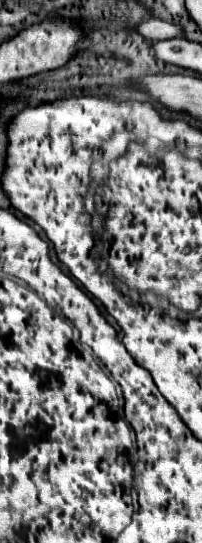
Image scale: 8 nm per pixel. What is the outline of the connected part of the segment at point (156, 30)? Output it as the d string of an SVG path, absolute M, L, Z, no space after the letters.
M146 18L140 24L134 26L134 30L138 34L142 34L142 38L150 38L150 40L166 40L172 36L182 36L182 30L174 24L168 24L164 20L158 18Z

